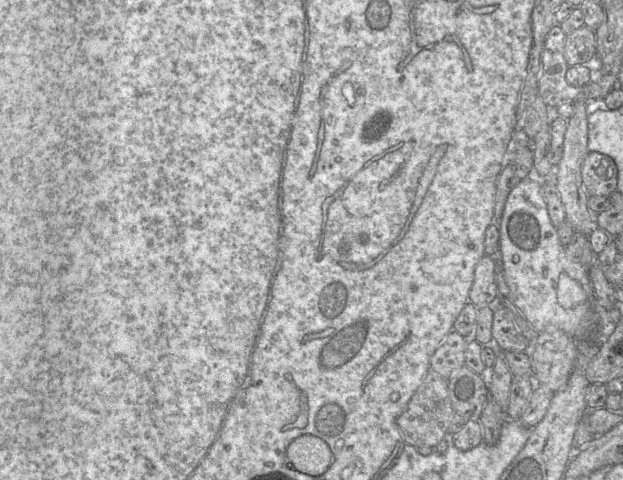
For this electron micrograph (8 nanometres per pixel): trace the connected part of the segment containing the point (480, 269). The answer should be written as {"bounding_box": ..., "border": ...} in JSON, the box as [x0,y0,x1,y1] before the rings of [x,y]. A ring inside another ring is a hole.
{"bounding_box":[469,255,499,306],"border":[[[483,255],[475,266],[469,291],[469,301],[475,306],[487,306],[499,302],[496,272],[498,258]]]}

